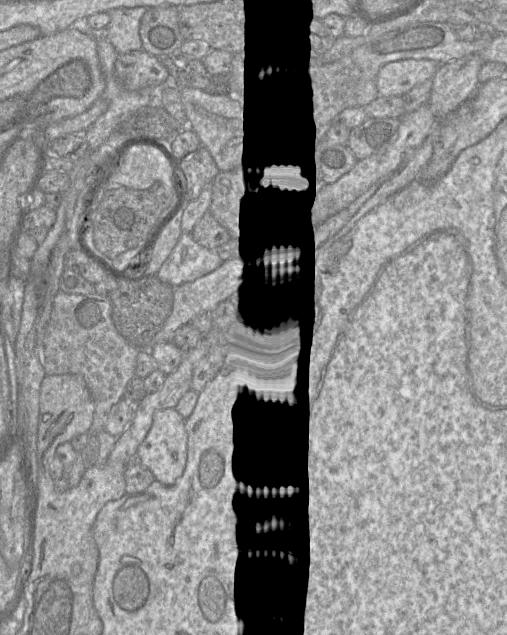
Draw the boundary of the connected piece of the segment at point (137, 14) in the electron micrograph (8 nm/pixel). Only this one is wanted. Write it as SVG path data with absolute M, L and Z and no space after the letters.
M120 7L106 11L110 21L104 28L105 35L118 54L141 50L139 26L148 7Z

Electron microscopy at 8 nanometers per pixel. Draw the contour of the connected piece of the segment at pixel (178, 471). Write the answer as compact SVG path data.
M175 408L156 411L152 426L139 445L136 460L149 469L162 485L174 485L183 475L188 453L188 435L184 417Z

